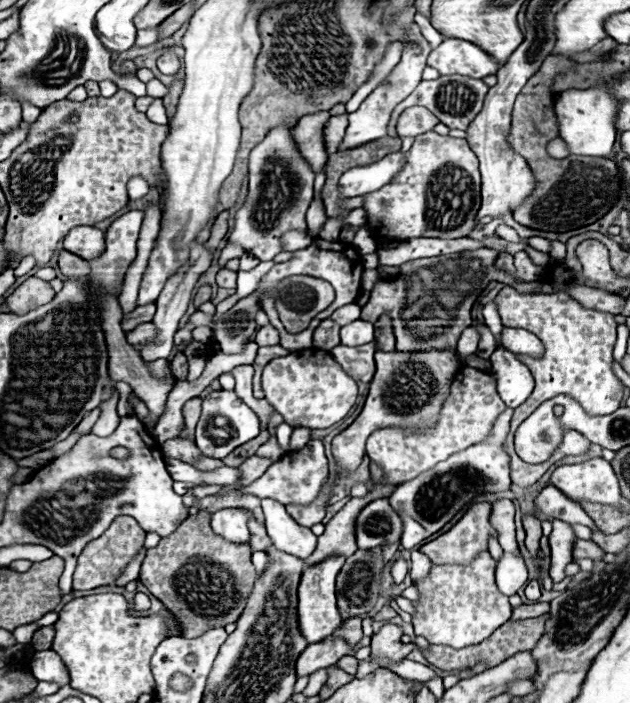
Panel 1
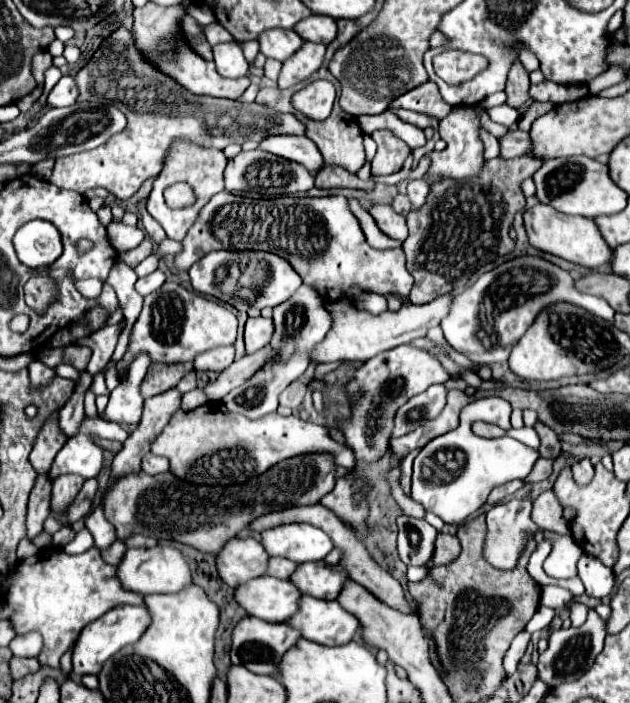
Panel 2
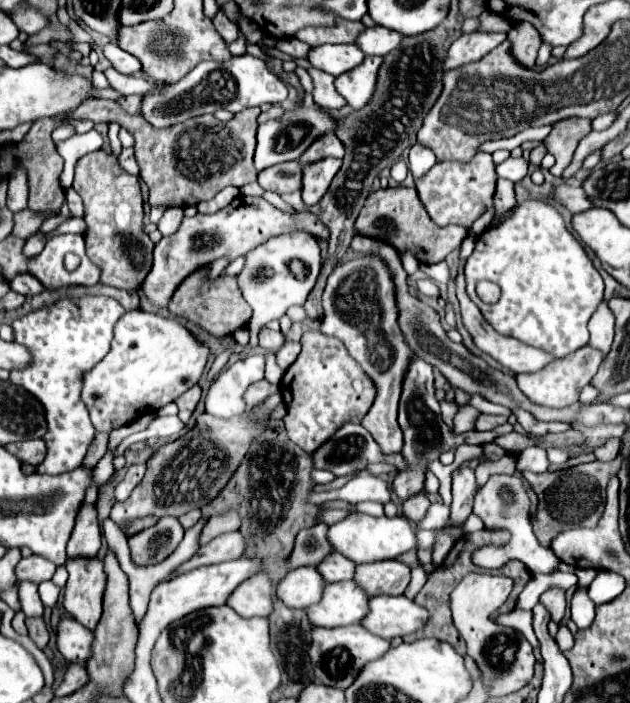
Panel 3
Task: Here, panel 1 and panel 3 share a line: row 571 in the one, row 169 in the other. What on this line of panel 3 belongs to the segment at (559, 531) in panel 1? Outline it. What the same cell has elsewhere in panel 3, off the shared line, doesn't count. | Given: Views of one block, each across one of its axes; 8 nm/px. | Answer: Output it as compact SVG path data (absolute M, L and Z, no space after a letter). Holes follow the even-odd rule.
M564 118L552 126L552 132L544 140L544 146L552 156L556 156L556 164L550 168L554 176L562 176L564 168L572 162L572 154L578 142L590 132L590 118Z

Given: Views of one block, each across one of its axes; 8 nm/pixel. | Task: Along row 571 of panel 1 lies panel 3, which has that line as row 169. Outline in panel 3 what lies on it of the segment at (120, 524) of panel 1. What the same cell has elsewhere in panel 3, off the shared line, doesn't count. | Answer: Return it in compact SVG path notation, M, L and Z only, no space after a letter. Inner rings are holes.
M96 150L78 160L72 188L84 200L84 220L88 226L84 232L86 254L100 266L100 282L122 290L138 290L150 272L154 250L154 242L144 232L142 224L144 208L140 178L122 170L114 154Z

